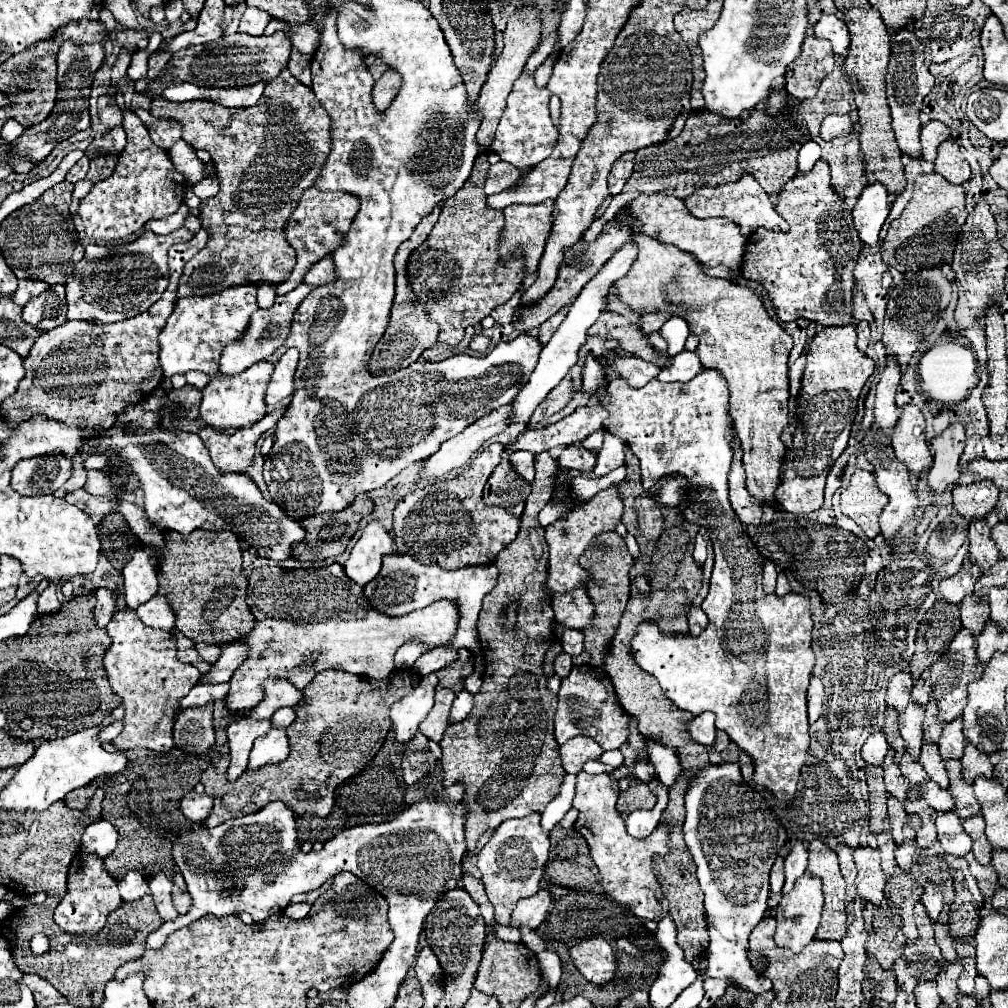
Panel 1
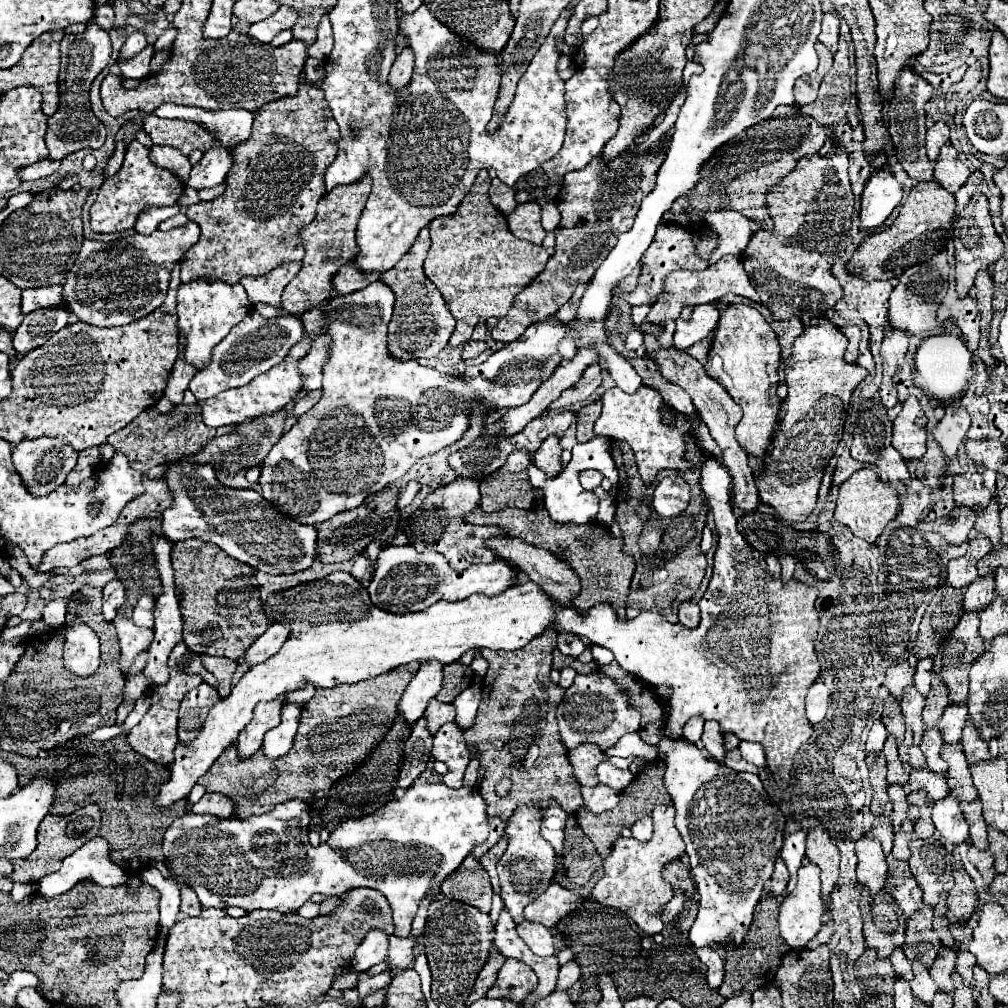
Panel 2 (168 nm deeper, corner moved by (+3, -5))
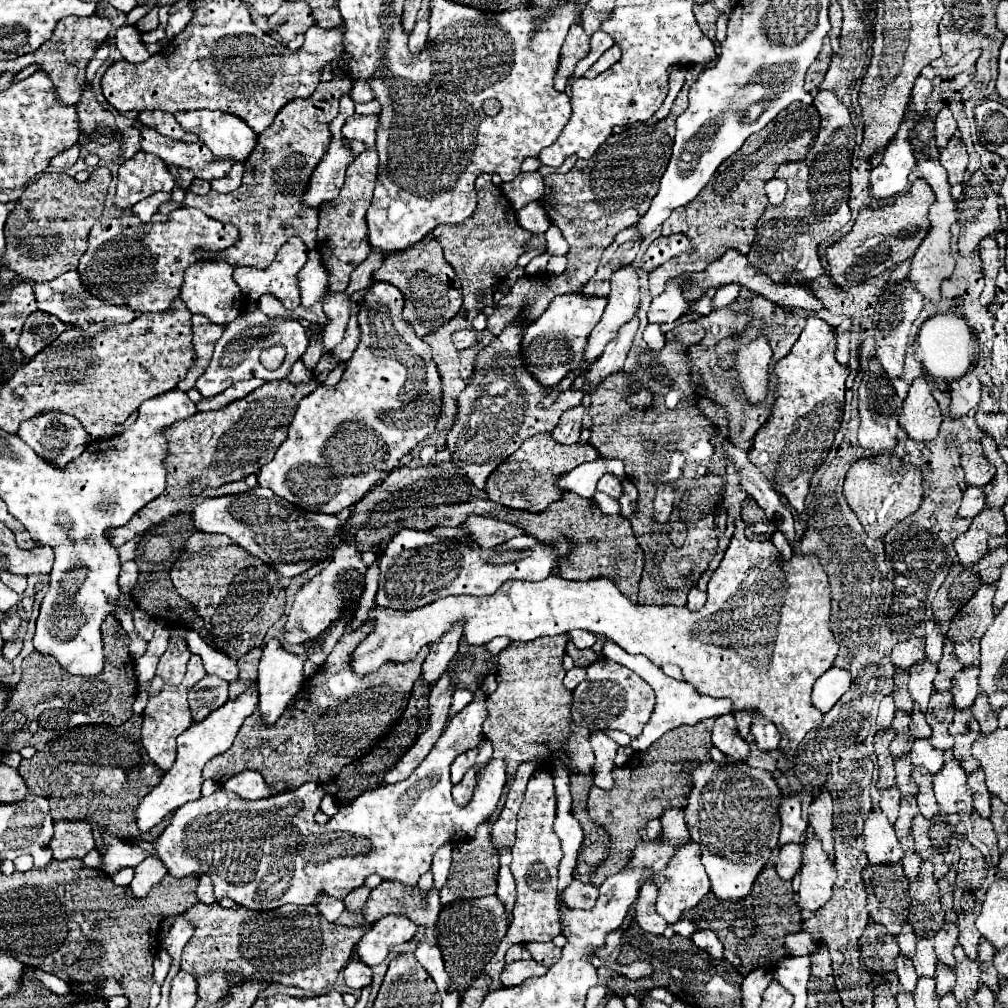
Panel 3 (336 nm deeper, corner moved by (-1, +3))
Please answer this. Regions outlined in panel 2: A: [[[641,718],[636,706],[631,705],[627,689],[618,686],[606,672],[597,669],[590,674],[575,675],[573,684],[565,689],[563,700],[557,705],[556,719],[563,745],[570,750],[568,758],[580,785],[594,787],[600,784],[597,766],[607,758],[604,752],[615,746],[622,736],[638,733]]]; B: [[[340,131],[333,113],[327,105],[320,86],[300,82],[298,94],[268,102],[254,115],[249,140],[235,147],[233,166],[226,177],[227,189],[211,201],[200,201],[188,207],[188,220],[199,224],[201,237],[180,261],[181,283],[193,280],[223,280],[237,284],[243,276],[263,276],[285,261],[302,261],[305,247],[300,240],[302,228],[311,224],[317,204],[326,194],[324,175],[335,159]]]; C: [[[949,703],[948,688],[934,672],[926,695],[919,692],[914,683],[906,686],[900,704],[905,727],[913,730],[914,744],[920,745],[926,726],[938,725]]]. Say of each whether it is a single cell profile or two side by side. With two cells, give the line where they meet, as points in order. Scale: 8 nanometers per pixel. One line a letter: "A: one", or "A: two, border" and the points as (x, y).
A: two, border (570, 750), (580, 743), (591, 742), (595, 743), (603, 752)
B: one
C: two, border (926, 695), (925, 704), (921, 712), (923, 722), (926, 725)

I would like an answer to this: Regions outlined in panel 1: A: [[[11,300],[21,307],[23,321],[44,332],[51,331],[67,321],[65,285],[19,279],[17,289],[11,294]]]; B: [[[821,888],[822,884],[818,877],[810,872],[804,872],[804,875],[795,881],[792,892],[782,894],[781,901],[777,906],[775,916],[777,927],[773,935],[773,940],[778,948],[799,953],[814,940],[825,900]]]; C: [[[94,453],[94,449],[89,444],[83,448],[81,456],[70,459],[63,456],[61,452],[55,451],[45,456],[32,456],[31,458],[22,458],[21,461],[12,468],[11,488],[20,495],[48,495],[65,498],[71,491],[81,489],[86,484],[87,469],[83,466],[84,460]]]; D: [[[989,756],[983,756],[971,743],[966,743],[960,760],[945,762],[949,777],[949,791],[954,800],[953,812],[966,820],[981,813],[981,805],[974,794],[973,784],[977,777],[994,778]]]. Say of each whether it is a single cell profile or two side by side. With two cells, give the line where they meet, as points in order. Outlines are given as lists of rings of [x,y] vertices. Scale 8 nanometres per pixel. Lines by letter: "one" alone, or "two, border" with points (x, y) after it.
A: two, border (49, 286), (30, 298), (22, 308)
B: one
C: two, border (72, 459), (71, 475), (53, 494)
D: two, border (959, 760), (961, 776), (967, 784), (972, 786)

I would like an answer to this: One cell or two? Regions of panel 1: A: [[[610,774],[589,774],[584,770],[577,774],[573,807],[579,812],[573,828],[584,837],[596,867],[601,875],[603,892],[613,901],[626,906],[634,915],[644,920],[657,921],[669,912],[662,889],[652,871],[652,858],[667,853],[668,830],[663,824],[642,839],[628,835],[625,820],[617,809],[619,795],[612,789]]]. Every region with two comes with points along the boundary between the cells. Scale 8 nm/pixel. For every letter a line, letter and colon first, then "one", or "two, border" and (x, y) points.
A: one

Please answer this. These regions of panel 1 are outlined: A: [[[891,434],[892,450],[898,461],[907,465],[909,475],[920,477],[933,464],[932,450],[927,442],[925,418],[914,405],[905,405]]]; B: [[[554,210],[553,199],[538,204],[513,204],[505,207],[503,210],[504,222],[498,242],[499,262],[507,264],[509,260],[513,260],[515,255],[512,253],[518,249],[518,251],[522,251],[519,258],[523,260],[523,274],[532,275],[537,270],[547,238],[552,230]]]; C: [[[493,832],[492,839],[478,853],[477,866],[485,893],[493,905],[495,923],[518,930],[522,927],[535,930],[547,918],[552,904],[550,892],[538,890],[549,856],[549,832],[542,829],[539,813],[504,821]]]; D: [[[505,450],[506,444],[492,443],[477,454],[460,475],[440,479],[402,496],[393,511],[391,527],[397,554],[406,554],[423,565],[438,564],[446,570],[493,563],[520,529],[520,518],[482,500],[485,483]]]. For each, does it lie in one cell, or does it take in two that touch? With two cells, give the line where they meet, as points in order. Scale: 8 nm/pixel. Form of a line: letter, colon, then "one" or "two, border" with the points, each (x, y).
A: one
B: one
C: two, border (538, 891), (529, 897), (521, 898), (514, 905), (510, 914), (509, 924)
D: one

